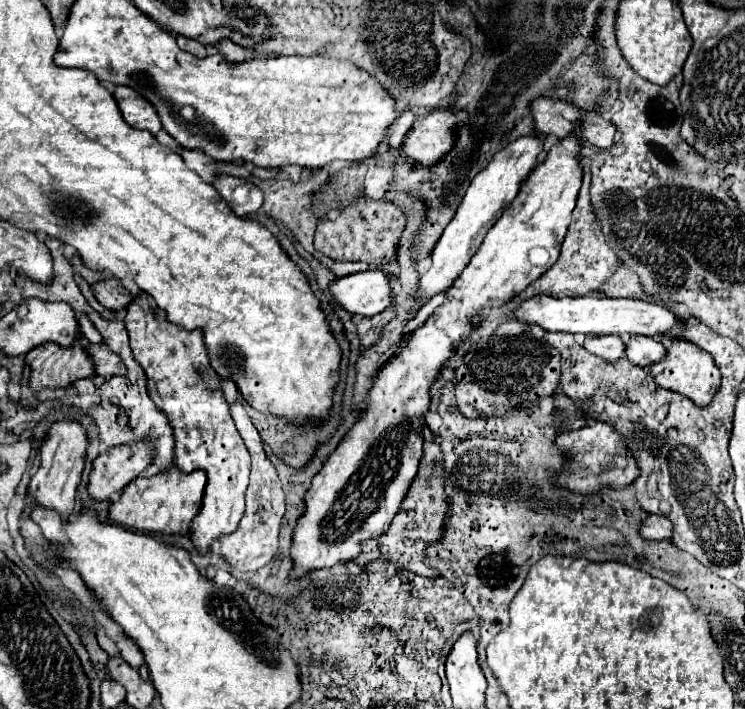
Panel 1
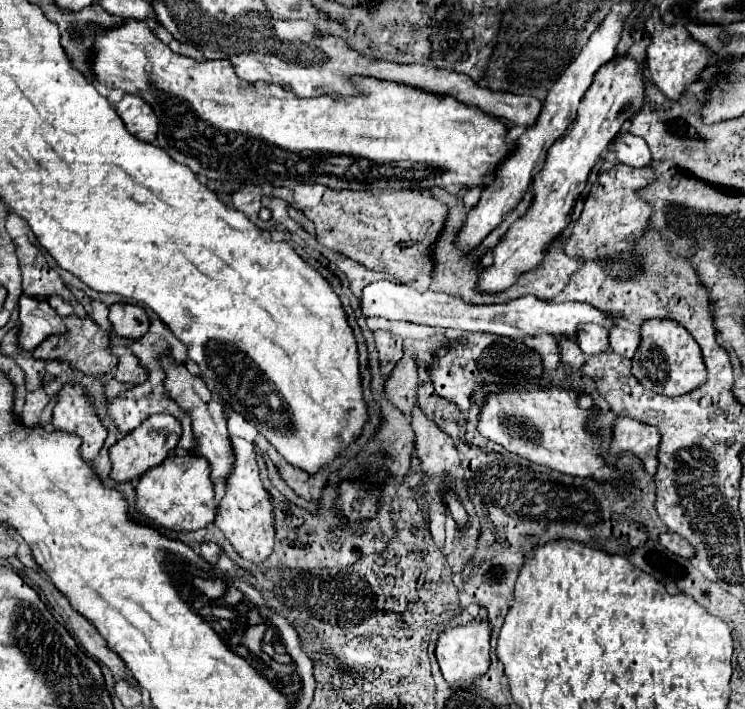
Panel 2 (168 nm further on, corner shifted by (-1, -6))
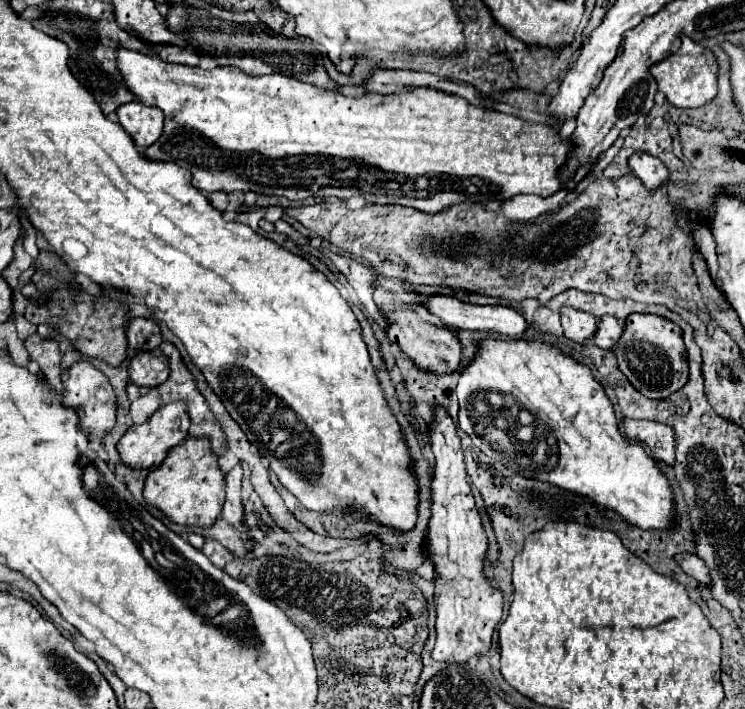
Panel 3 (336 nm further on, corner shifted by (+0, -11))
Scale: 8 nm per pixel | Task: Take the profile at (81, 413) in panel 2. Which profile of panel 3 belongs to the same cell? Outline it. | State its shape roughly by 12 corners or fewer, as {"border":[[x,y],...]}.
{"border":[[86,361],[70,367],[66,407],[104,437],[116,423],[108,377]]}

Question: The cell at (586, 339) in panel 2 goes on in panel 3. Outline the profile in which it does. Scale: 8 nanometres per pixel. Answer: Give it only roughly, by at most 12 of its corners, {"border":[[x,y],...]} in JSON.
{"border":[[560,307],[564,335],[578,343],[596,331],[596,319],[574,307]]}

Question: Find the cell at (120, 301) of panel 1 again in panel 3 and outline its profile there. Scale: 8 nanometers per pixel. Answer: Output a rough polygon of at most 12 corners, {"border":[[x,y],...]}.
{"border":[[132,319],[126,327],[128,345],[154,351],[162,343],[152,319]]}

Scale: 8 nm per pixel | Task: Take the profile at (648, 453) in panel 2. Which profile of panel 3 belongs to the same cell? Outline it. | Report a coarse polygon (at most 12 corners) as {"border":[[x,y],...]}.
{"border":[[626,419],[628,441],[666,447],[674,463],[674,431],[666,423]]}

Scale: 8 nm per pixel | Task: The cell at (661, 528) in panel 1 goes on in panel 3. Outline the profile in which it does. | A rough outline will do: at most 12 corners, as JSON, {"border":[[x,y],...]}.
{"border":[[676,555],[684,573],[710,587],[710,571],[700,557]]}

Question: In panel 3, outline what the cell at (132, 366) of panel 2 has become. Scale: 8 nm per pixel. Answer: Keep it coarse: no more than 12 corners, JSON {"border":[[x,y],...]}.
{"border":[[148,351],[130,361],[130,381],[158,387],[168,379],[168,359]]}

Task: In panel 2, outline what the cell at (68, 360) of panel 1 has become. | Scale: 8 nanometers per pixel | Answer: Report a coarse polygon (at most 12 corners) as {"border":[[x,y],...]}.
{"border":[[87,316],[67,318],[33,358],[67,362],[83,374],[111,374],[109,332]]}

